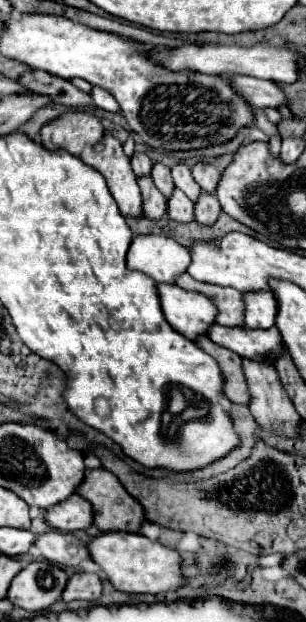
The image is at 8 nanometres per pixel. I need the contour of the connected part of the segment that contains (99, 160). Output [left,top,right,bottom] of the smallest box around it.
[41,111,141,215]

